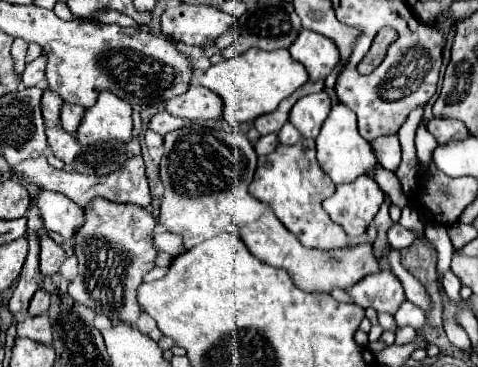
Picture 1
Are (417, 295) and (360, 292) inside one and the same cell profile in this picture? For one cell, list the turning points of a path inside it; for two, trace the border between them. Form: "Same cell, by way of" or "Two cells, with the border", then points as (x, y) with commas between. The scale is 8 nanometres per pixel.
Two cells, with the border (387, 266), (399, 278), (399, 281), (401, 282), (401, 285), (403, 286), (406, 295), (406, 300)

